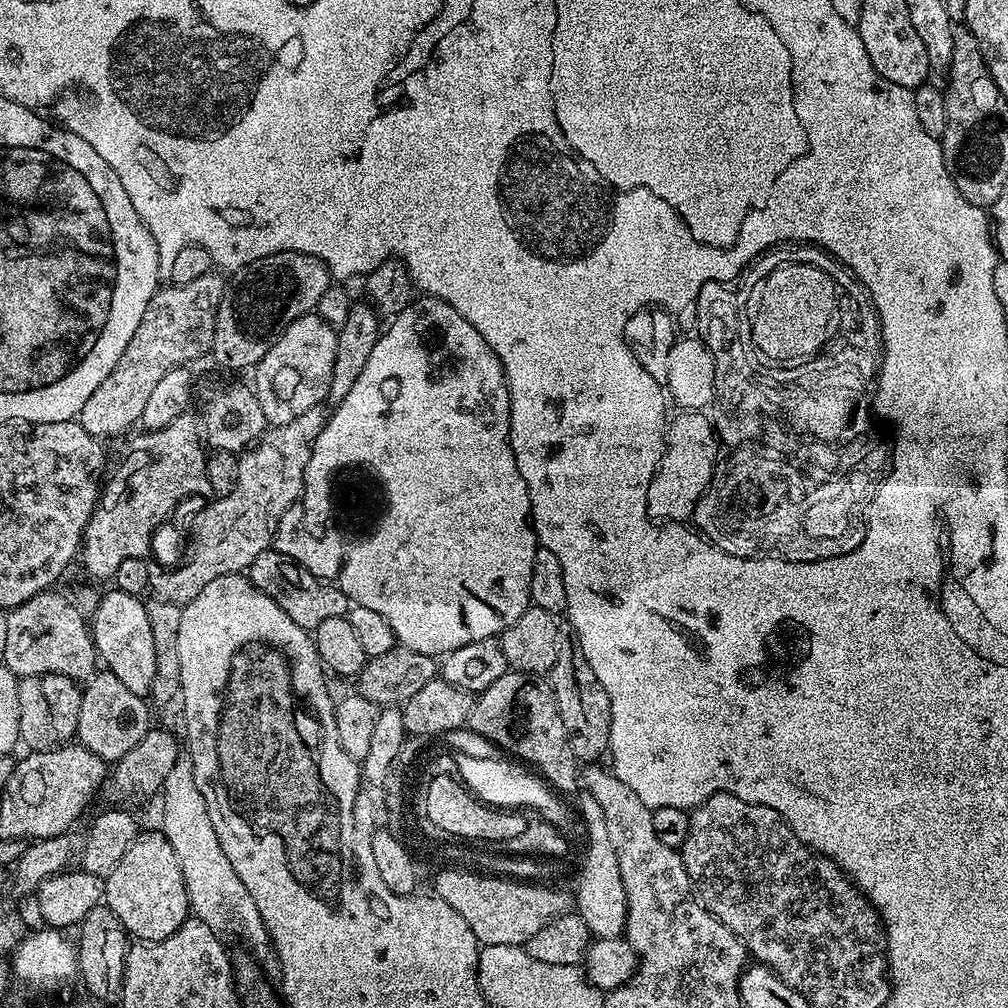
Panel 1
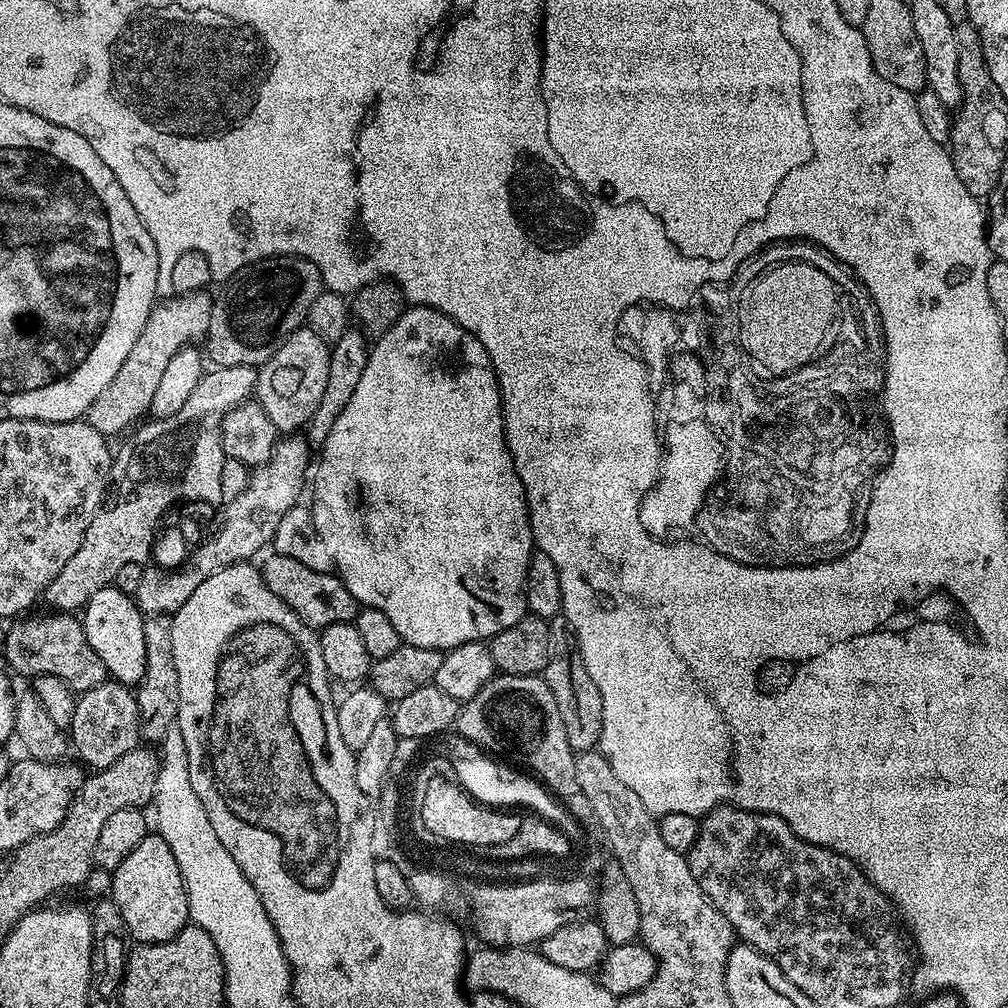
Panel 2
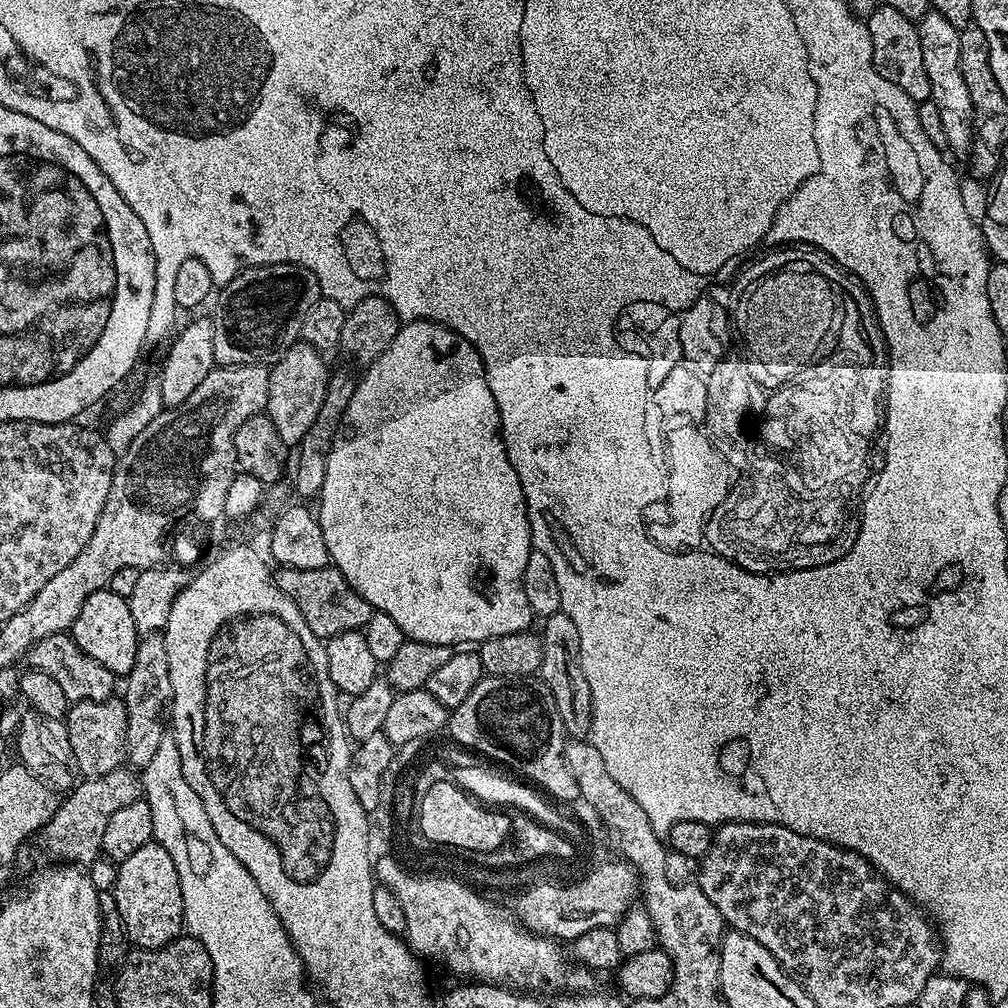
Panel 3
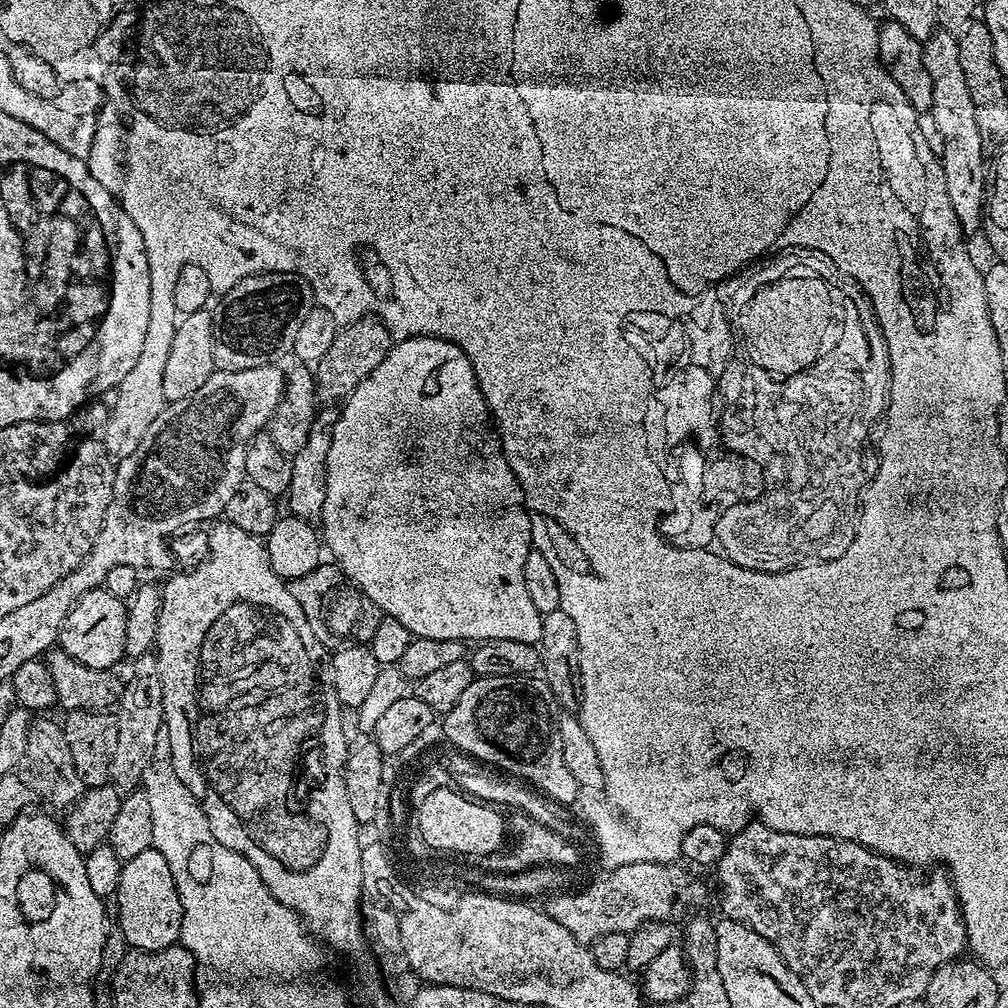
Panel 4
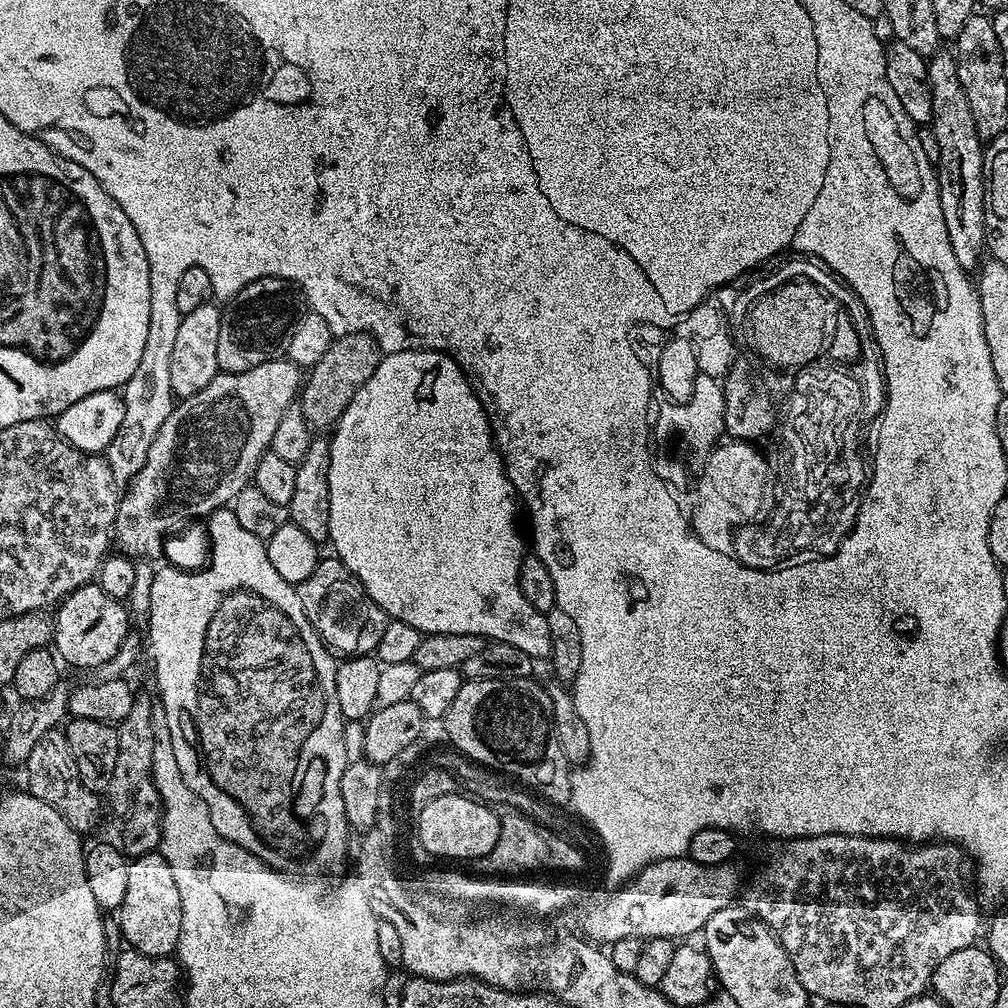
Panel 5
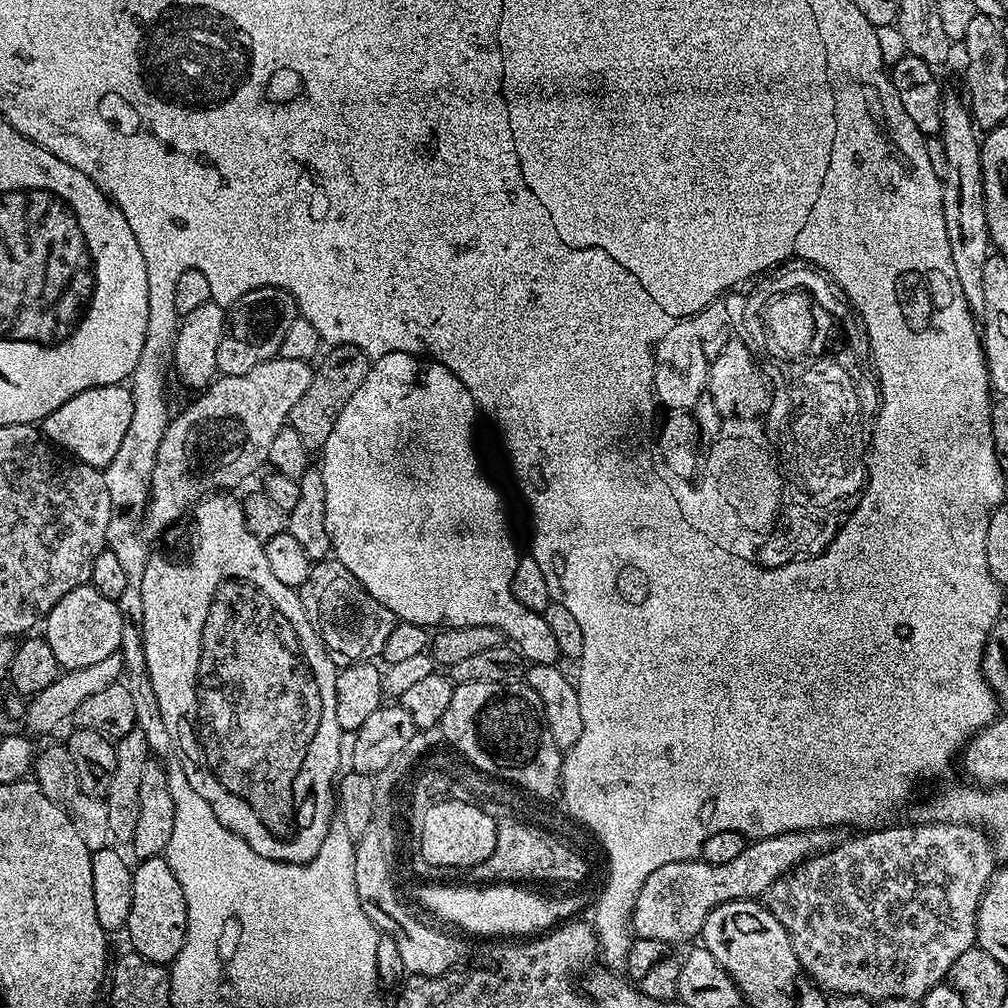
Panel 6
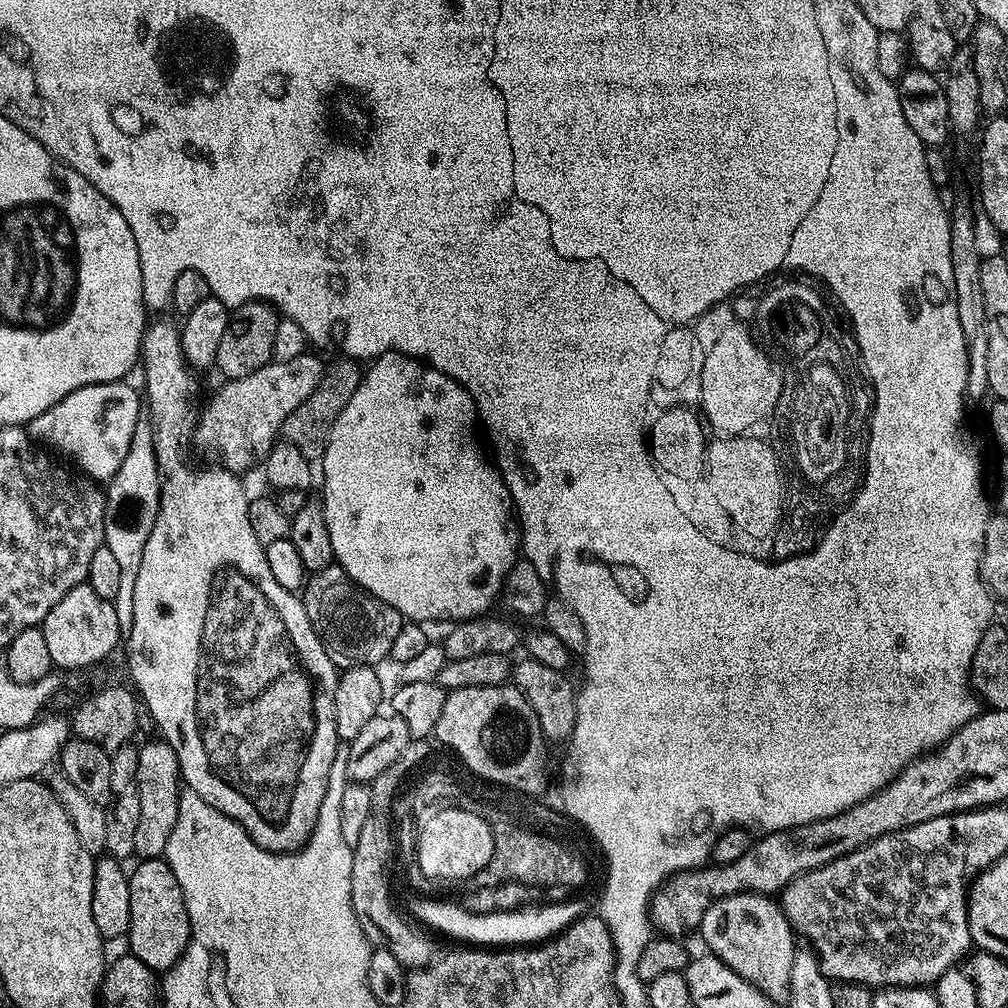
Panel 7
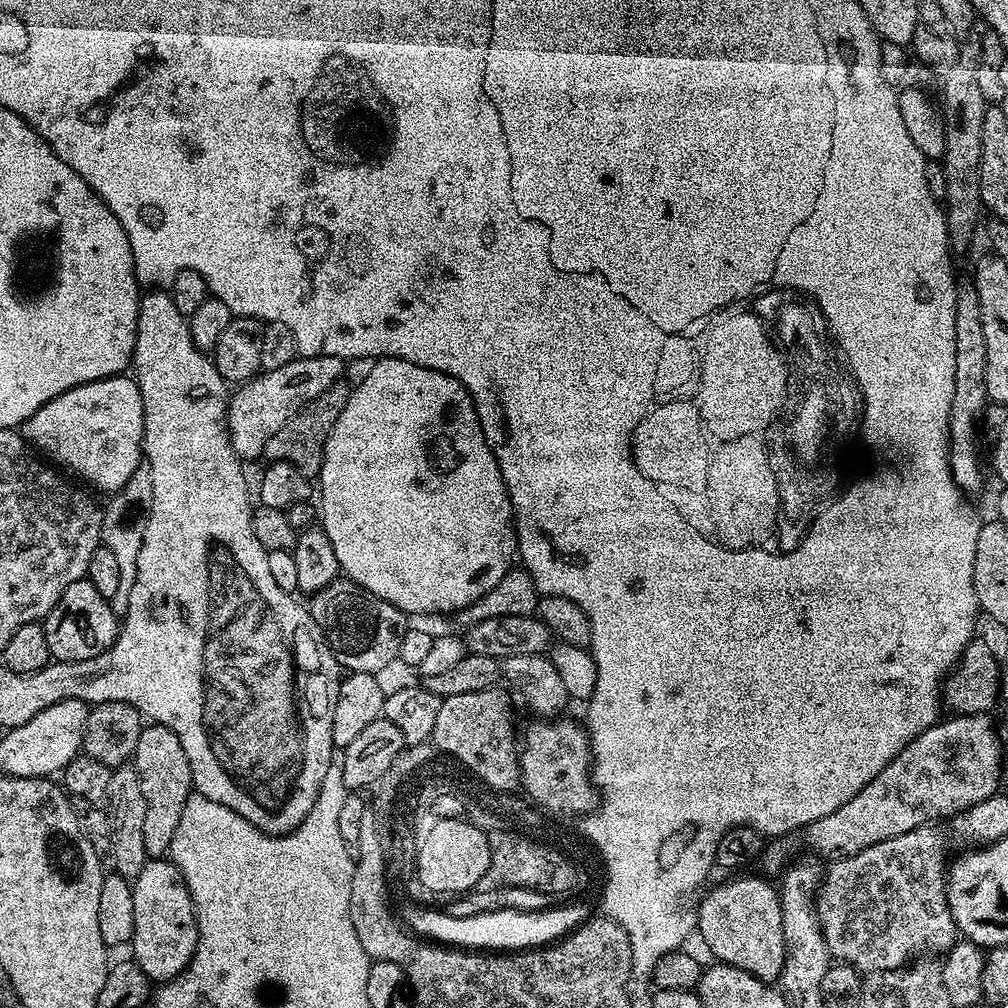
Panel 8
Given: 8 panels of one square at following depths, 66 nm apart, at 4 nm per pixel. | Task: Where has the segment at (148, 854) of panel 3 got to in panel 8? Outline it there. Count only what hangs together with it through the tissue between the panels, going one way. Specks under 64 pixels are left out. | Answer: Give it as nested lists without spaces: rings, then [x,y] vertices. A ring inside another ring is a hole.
[[[150,858],[142,870],[131,881],[134,900],[134,932],[130,941],[131,959],[148,975],[149,981],[167,982],[173,980],[190,962],[198,946],[198,926],[196,925],[196,908],[188,892],[182,874],[168,858]]]

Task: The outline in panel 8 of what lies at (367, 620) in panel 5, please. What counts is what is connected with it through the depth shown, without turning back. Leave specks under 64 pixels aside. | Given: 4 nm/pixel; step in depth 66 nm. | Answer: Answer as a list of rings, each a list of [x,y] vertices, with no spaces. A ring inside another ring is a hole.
[[[338,578],[311,597],[310,611],[324,635],[332,656],[348,672],[380,674],[383,668],[397,663],[409,617],[398,606],[378,598],[353,580]]]

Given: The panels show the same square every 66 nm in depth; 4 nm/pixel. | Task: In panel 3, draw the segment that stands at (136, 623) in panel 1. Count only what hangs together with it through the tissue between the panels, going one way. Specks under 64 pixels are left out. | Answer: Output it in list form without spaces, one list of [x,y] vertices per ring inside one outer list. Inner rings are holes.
[[[107,590],[95,592],[86,598],[82,610],[78,610],[78,618],[74,618],[70,635],[83,652],[90,654],[94,662],[102,662],[102,666],[106,666],[106,670],[113,672],[117,678],[127,677],[134,666],[134,654],[141,640],[136,633],[127,599]]]

